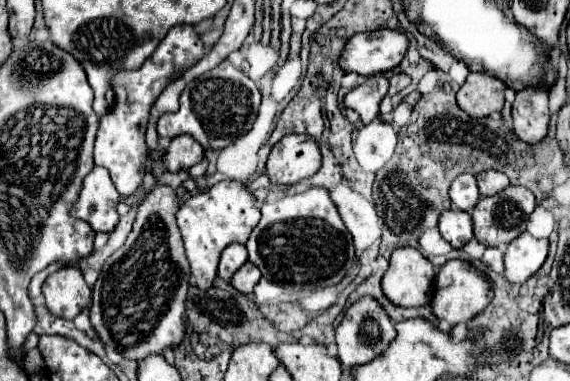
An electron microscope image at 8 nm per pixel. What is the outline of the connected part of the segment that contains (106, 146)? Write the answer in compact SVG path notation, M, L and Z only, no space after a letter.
M177 25L177 29L171 29L167 33L155 53L139 69L117 73L117 77L113 79L115 105L109 107L109 111L101 117L95 141L95 165L103 165L109 171L111 181L123 197L131 195L143 181L141 165L145 163L145 134L153 101L157 101L159 93L167 87L171 77L177 77L187 71L203 57L203 53L203 43L199 41L199 35L193 31L193 27Z

